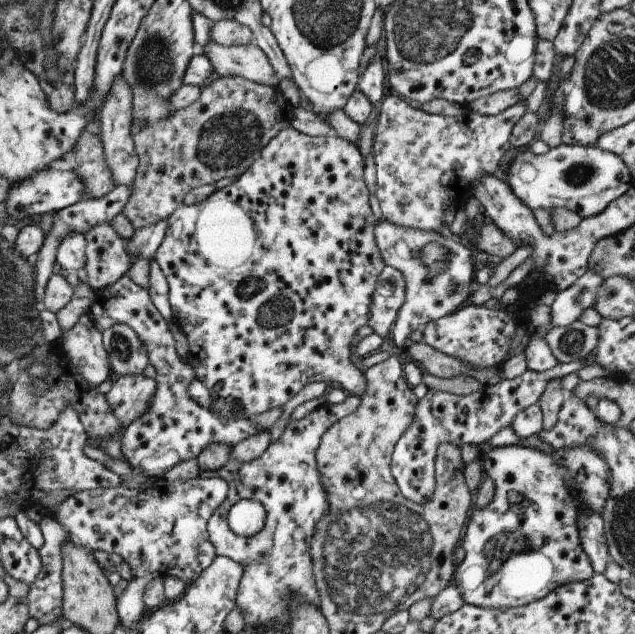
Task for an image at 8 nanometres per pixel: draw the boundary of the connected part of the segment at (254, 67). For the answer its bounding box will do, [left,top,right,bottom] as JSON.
[201,42,279,86]

